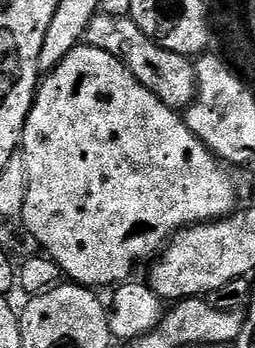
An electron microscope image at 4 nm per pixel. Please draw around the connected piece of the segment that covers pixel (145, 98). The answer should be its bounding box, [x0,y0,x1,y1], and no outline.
[19,44,238,288]

